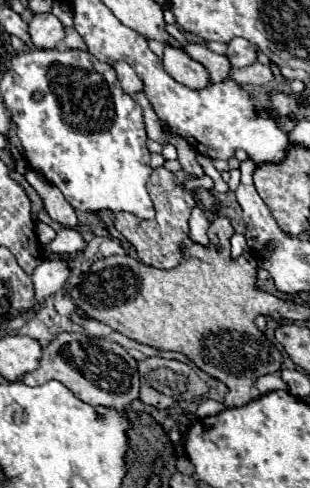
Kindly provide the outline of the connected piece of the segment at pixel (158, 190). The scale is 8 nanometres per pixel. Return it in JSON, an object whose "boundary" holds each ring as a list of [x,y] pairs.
{"boundary":[[[158,167],[148,179],[148,193],[156,209],[154,220],[142,220],[127,212],[118,212],[114,226],[140,253],[140,261],[158,269],[172,269],[182,263],[182,249],[188,239],[188,219],[190,211],[196,205],[194,197],[178,183],[176,175]]]}

